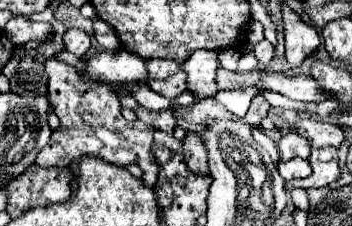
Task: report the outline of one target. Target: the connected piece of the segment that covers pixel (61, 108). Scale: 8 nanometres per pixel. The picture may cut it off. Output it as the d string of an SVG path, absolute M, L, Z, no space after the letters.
M53 57L47 59L45 73L49 77L49 101L61 119L61 125L53 131L51 141L39 151L35 163L39 167L67 167L83 155L95 155L113 165L137 163L143 171L143 183L153 187L153 183L157 183L157 163L153 163L153 155L149 155L149 149L153 151L153 129L143 125L123 125L119 97L109 85L93 83Z

